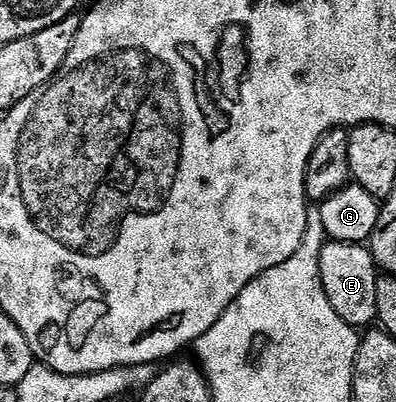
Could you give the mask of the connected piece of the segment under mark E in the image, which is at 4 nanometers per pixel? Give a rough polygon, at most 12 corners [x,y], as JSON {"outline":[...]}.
{"outline":[[327,241],[320,280],[336,316],[376,322],[374,257],[357,242]]}

